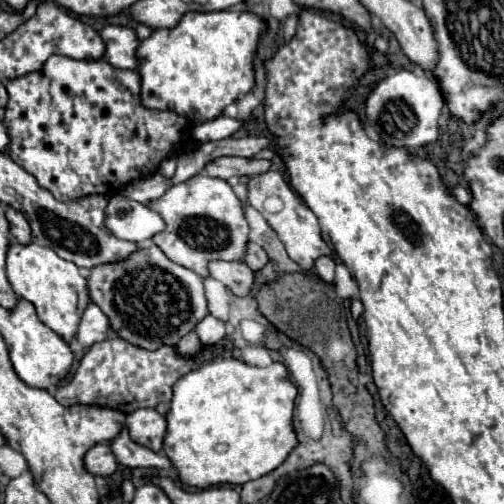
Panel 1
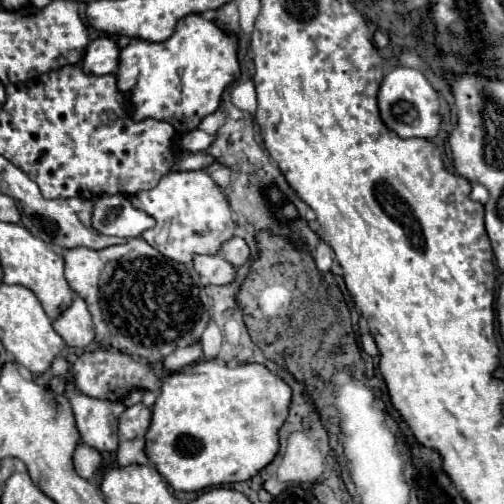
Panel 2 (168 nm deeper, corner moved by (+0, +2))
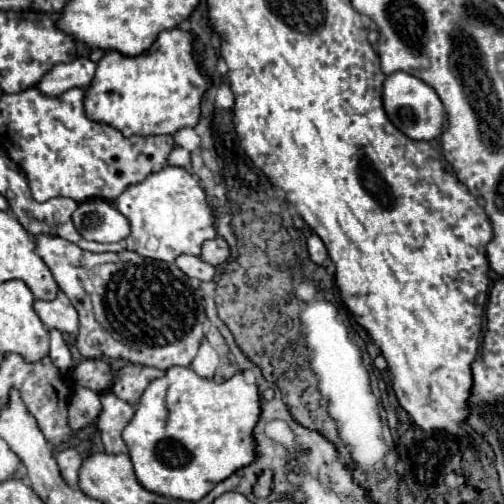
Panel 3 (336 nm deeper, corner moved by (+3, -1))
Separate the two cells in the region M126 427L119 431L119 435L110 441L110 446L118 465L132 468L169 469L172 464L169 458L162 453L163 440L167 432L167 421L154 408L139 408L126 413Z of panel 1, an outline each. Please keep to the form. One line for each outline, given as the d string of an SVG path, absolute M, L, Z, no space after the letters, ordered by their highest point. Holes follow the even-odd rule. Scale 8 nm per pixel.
M139 408L126 413L125 425L133 442L152 452L162 453L167 421L156 409Z
M127 427L119 431L119 435L110 441L110 446L118 465L132 468L169 469L172 464L164 453L155 453L129 437Z

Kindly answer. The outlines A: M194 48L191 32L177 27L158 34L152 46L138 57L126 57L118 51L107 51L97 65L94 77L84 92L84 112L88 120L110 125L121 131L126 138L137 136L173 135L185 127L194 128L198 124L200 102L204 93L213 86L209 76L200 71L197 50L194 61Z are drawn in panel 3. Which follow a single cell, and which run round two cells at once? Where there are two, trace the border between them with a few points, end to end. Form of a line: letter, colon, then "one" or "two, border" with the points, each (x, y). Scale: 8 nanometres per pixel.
A: one

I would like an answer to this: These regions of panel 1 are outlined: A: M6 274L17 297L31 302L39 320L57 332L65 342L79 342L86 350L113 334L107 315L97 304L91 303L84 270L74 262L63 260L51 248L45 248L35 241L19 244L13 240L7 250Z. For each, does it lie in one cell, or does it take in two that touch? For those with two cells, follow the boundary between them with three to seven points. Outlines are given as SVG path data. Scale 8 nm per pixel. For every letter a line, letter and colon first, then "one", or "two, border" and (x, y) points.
A: two, border (90, 303), (80, 314), (74, 341)

